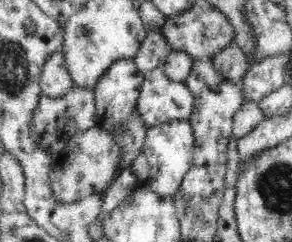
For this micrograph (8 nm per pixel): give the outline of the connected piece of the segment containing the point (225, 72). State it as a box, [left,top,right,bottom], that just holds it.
[212,41,251,84]

